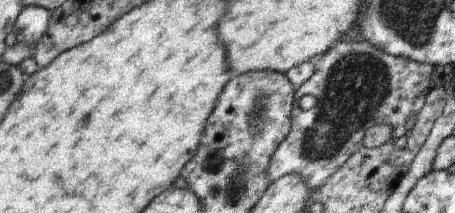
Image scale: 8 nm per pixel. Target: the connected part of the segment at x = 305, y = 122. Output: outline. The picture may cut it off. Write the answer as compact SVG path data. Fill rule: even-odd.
M368 41L364 42L337 42L326 54L321 54L313 61L314 74L302 86L296 89L294 108L292 108L292 122L289 135L282 140L282 144L276 148L270 166L266 168L266 174L270 183L276 182L282 176L288 174L300 174L306 182L306 186L313 192L320 188L336 170L348 162L348 159L358 152L363 145L364 134L369 128L377 124L385 124L392 127L394 139L400 140L407 134L406 123L414 114L414 100L422 92L426 92L432 72L435 66L420 64L409 58L395 57L384 52ZM305 95L316 98L316 105L303 110L298 101Z

